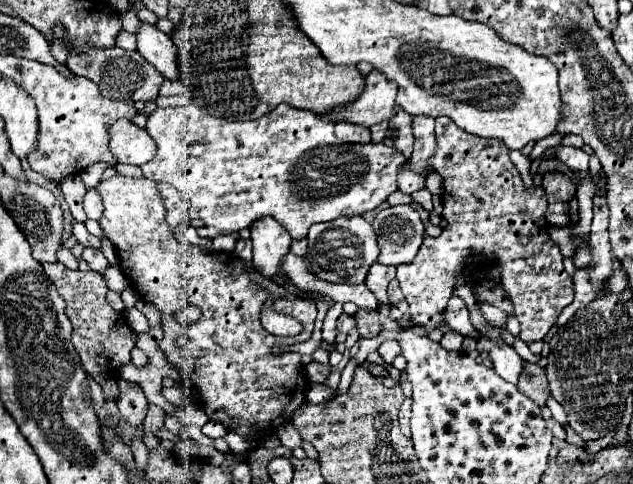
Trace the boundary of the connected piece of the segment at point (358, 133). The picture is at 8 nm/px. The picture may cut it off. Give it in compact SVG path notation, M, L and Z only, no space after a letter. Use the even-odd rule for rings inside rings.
M337 122L335 124L335 136L341 142L349 142L349 144L367 144L371 142L371 132L363 126L353 126L347 122Z

